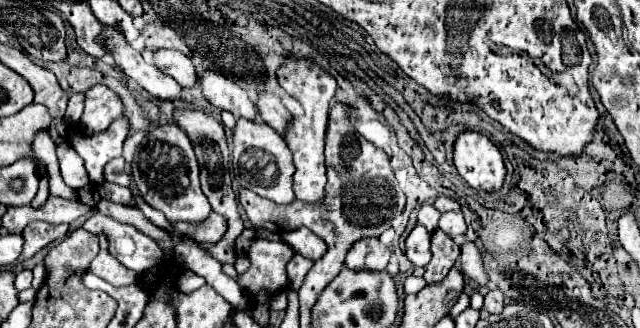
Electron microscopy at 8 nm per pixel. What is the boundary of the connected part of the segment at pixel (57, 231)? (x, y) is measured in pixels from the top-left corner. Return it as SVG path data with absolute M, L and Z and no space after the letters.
M46 222L28 224L22 232L24 246L22 246L22 254L18 256L18 262L32 258L38 250L48 246L50 242L64 238L66 232L68 232L68 224L46 224Z

